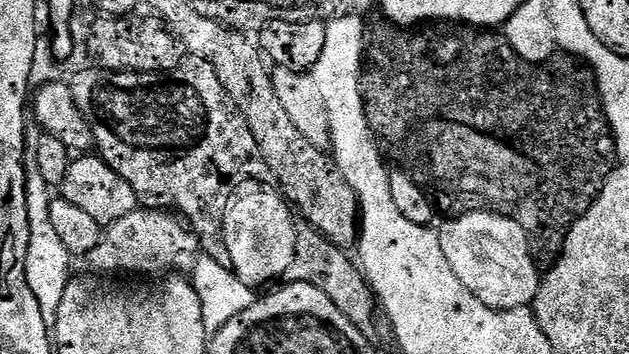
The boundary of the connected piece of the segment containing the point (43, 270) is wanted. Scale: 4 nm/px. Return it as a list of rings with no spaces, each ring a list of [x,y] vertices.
[[[34,118],[25,123],[24,128],[24,176],[26,186],[27,222],[30,228],[30,244],[27,246],[26,276],[30,290],[39,302],[39,307],[45,316],[54,316],[62,302],[62,295],[68,287],[72,272],[69,253],[62,240],[55,231],[54,223],[50,219],[50,204],[54,194],[52,187],[44,180],[38,165],[38,149],[40,147],[43,130],[40,123]]]

